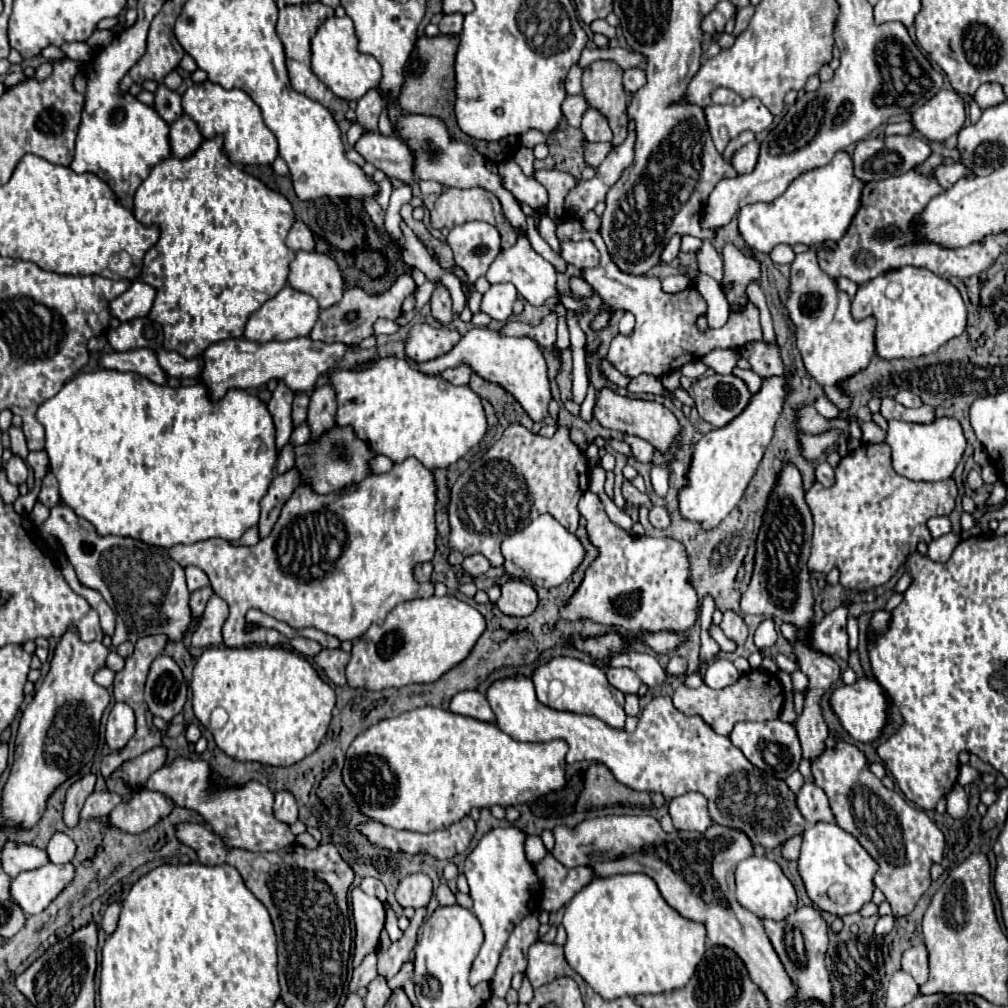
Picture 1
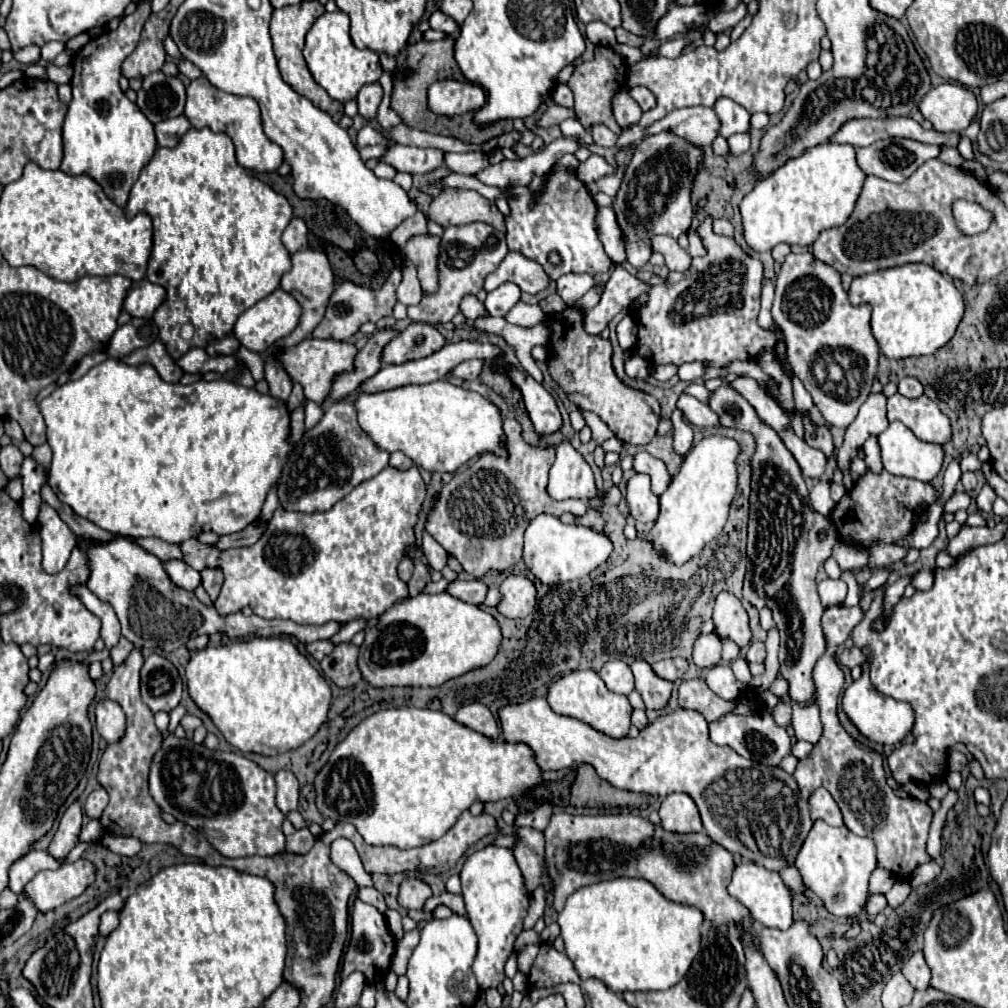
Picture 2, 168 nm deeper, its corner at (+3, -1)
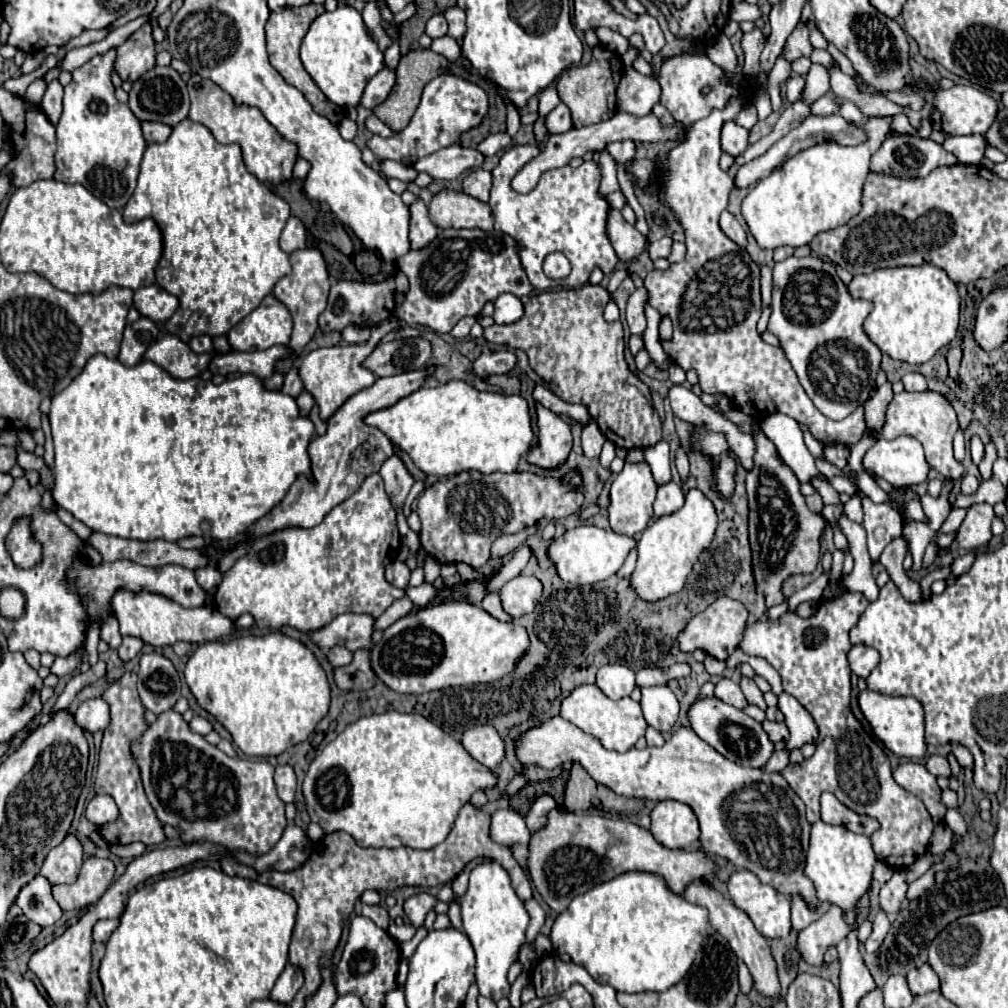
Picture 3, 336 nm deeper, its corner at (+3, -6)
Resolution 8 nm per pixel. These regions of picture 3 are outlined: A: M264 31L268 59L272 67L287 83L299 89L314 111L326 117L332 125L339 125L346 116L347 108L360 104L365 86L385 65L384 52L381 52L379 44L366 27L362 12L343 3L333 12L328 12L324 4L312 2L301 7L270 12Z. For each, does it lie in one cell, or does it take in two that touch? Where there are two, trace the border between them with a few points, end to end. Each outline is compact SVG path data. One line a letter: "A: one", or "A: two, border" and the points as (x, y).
A: two, border (326, 10), (308, 26), (300, 42), (299, 58), (316, 86), (334, 104), (345, 109)

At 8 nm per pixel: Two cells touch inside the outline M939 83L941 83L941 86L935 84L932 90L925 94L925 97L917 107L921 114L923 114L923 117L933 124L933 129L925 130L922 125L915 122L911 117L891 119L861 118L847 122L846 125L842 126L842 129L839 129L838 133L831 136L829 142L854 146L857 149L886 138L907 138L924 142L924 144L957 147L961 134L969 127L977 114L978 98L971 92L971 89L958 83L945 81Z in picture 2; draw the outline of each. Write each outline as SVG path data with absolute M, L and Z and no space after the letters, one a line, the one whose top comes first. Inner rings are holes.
M941 81L925 94L917 109L941 133L962 134L977 114L978 98L958 83Z
M911 117L861 118L847 122L838 133L831 136L829 142L854 146L857 149L886 138L907 138L924 144L957 147L961 134L925 130Z

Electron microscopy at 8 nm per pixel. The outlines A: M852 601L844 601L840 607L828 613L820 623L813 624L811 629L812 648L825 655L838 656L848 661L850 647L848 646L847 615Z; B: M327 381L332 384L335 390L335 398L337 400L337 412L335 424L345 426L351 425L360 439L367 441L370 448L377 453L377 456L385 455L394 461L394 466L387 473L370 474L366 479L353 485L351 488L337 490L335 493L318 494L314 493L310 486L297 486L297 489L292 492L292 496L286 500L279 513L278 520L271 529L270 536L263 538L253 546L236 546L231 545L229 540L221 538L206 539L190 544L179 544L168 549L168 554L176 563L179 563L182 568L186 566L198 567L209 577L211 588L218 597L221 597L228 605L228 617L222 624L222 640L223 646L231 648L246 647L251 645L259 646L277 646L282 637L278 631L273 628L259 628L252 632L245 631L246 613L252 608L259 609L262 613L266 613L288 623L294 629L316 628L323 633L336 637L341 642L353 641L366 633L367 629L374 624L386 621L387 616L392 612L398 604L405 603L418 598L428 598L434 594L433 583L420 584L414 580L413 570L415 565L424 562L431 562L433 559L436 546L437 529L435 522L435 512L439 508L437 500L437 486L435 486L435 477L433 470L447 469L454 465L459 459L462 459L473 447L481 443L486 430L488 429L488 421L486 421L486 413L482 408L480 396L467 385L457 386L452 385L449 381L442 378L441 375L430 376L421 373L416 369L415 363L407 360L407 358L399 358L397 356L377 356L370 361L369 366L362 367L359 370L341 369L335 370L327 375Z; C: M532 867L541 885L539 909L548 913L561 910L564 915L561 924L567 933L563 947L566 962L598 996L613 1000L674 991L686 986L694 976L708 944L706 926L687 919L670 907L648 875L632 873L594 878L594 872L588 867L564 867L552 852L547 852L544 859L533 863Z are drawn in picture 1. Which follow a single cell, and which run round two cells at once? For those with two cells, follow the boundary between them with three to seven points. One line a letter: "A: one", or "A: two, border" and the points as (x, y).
A: one
B: two, border (394, 463), (407, 456), (414, 456), (428, 469), (432, 470)
C: two, border (593, 878), (576, 894), (562, 910)

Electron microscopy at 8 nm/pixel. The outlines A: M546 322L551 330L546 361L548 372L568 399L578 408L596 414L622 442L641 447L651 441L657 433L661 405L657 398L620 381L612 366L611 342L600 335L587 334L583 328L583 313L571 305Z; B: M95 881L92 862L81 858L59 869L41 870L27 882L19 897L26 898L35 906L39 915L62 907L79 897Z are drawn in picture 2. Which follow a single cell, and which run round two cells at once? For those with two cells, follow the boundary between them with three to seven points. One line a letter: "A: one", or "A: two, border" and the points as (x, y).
A: one
B: one

